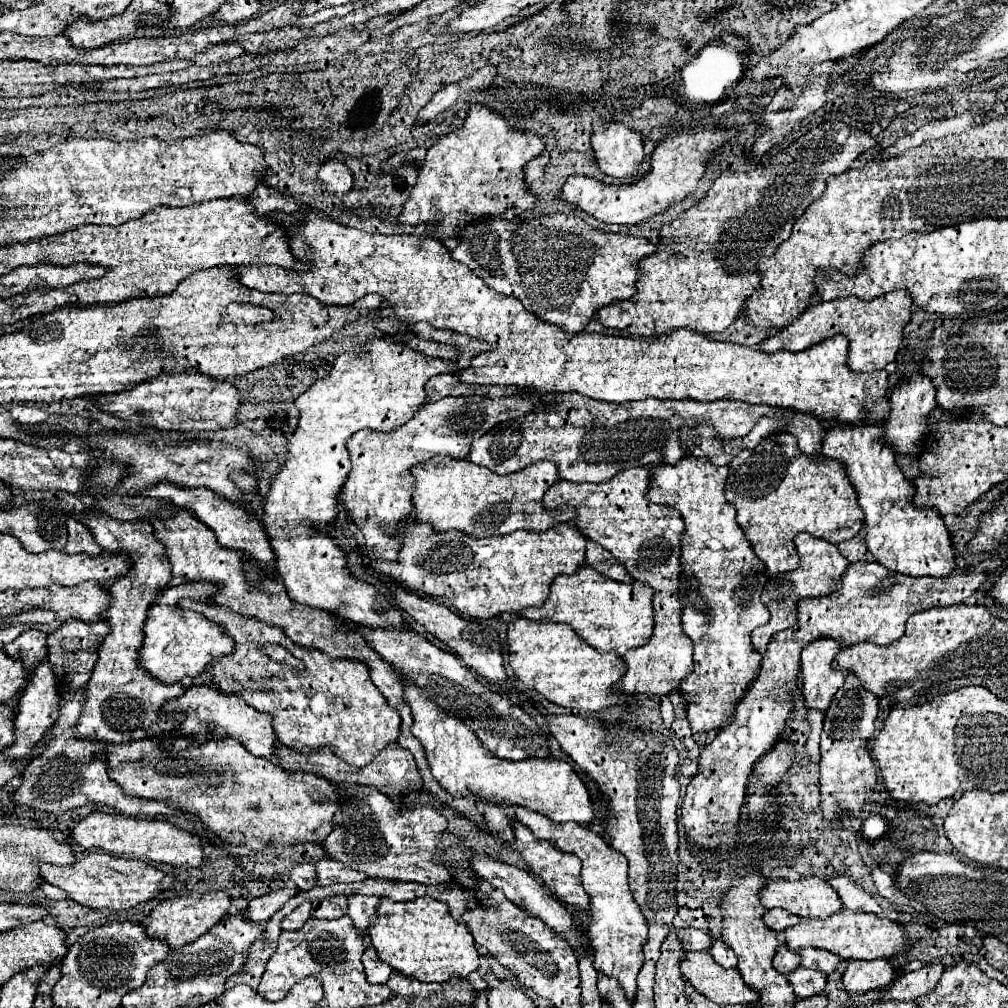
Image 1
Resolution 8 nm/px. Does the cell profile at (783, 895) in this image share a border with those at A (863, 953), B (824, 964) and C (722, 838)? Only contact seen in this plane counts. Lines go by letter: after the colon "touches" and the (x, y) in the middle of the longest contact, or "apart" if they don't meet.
A: touches (823, 918)
B: apart
C: apart

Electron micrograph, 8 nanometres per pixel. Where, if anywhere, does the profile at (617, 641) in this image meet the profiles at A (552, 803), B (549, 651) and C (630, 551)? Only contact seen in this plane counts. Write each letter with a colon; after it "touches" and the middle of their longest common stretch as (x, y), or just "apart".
A: apart
B: touches (574, 631)
C: touches (652, 615)

